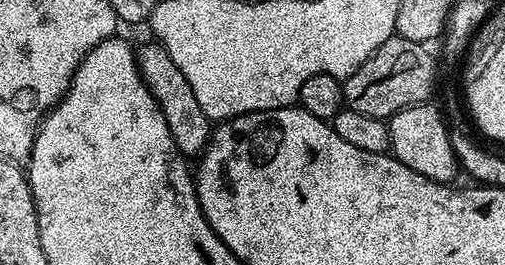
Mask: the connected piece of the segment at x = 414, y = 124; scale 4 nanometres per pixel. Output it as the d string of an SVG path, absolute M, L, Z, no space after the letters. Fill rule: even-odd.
M433 102L416 104L410 108L404 108L390 116L389 125L389 148L391 155L403 166L423 174L440 184L449 184L459 175L459 165L455 150L452 149L450 129L446 127L442 109Z

